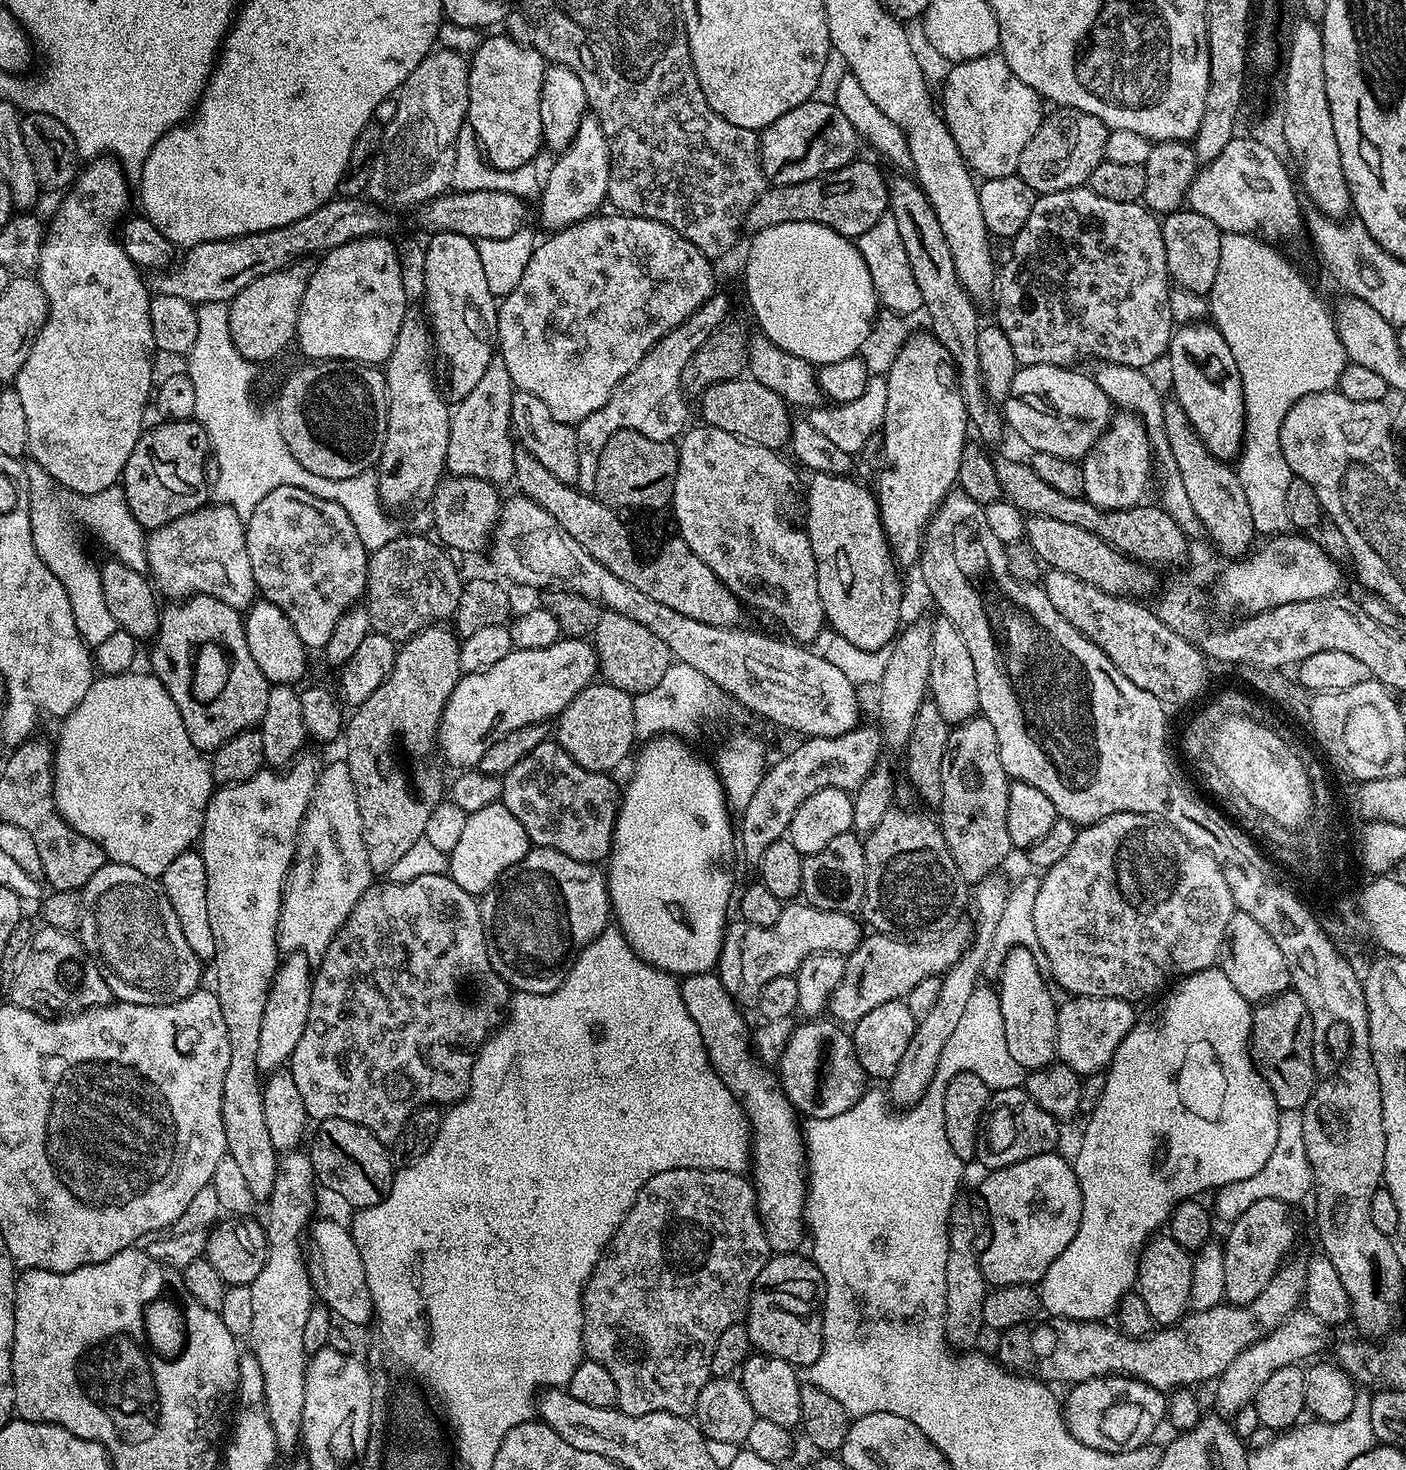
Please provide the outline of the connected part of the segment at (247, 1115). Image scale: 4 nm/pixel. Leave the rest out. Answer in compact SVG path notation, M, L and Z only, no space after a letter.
M301 754L288 765L286 770L262 770L254 774L241 784L225 784L217 787L212 794L212 800L204 815L204 826L200 829L198 851L200 857L206 862L206 906L210 910L210 930L214 930L214 946L216 947L216 985L214 991L218 1002L222 1006L222 1018L226 1018L226 1034L230 1038L230 1066L226 1066L226 1082L222 1082L222 1122L226 1130L226 1142L228 1143L227 1155L238 1162L242 1174L246 1178L246 1186L250 1190L253 1201L267 1201L272 1193L272 1187L276 1181L278 1167L278 1153L270 1142L270 1133L266 1131L266 1114L264 1113L264 1093L261 1086L262 1073L258 1066L258 1034L262 1031L262 1010L266 1010L268 1001L268 988L272 985L272 977L276 975L278 959L278 937L276 927L280 921L280 902L284 898L284 885L288 878L288 870L292 867L292 857L296 855L296 845L300 835L300 823L304 821L304 815L308 809L308 802L312 797L312 791L316 785L316 777L320 774L321 765L307 754Z

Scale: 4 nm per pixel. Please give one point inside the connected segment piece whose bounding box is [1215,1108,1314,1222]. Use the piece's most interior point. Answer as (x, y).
(1287, 1175)

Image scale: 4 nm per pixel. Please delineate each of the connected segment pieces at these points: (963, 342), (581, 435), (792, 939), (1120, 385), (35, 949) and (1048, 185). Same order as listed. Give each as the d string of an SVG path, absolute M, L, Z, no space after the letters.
M900 174L896 181L893 179L889 183L888 206L890 215L898 226L898 234L902 238L902 246L910 262L910 270L920 291L923 311L928 311L928 320L932 323L930 331L937 342L948 351L953 364L956 365L958 387L960 395L964 397L964 408L968 411L971 427L981 436L979 439L985 445L996 444L1003 438L1004 432L1006 433L1006 421L999 407L990 406L980 383L976 339L978 330L982 327L982 319L980 320L972 309L973 301L958 282L950 246L946 242L946 234L942 234L942 222L938 222L924 189L915 179L907 180L904 174Z
M714 294L697 312L690 314L688 320L683 320L676 328L671 328L648 351L646 358L642 358L642 362L638 362L638 366L634 366L634 370L630 370L630 374L626 374L624 381L612 391L606 406L594 410L594 414L587 416L581 424L575 425L576 441L578 442L578 478L575 487L579 491L588 494L595 489L598 458L602 454L606 442L610 442L610 438L614 434L618 434L618 430L634 430L638 434L646 434L646 438L654 438L654 442L675 441L685 431L683 400L686 400L686 396L680 386L682 370L686 370L686 362L690 362L690 358L698 350L698 346L702 346L702 342L706 342L706 338L710 338L710 334L729 319L727 316L727 298L720 296L720 294Z
M792 902L785 907L774 926L763 928L749 924L745 927L740 922L729 923L724 933L724 945L720 948L720 981L737 1001L751 1001L760 995L762 986L766 986L770 978L791 976L799 972L800 965L808 956L822 952L855 952L862 939L861 921L856 921L856 918L847 912L831 912L807 902Z
M1100 362L1095 365L1097 368L1090 372L1092 380L1095 384L1099 384L1105 389L1113 401L1120 403L1121 407L1129 408L1139 416L1140 421L1144 423L1144 429L1148 432L1148 443L1152 447L1152 455L1154 457L1154 476L1160 479L1160 500L1159 507L1170 514L1170 518L1174 518L1174 522L1178 522L1178 526L1189 538L1195 538L1201 535L1202 529L1198 514L1194 514L1194 506L1190 503L1190 498L1186 495L1183 488L1182 474L1178 474L1178 462L1174 462L1174 450L1170 450L1170 442L1166 438L1166 430L1164 429L1164 402L1165 397L1160 396L1152 380L1148 377L1147 371L1131 368L1125 364L1109 364Z
M40 926L35 929L30 954L23 963L22 970L14 978L10 987L11 1003L22 1006L31 1012L44 1014L75 1014L85 1008L103 1006L113 999L112 988L104 981L105 973L98 967L97 961L89 956L84 945L71 931Z
M1062 106L1054 114L1041 119L1034 138L1030 138L1030 142L1026 142L1026 150L1022 150L1022 154L1018 158L1015 175L1020 176L1022 182L1026 182L1026 186L1030 186L1030 190L1034 190L1042 196L1054 194L1058 190L1070 190L1087 185L1090 174L1105 160L1104 151L1109 131L1108 125L1103 124L1098 118L1094 118L1094 114L1086 114L1077 108Z

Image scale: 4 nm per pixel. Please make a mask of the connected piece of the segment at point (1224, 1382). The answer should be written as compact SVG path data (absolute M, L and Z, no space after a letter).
M1297 1310L1292 1312L1281 1322L1269 1336L1264 1336L1258 1342L1254 1342L1230 1366L1226 1366L1224 1373L1215 1381L1216 1408L1215 1411L1221 1417L1232 1418L1239 1414L1243 1408L1249 1407L1255 1401L1256 1392L1278 1370L1286 1364L1304 1362L1307 1356L1316 1356L1320 1348L1328 1344L1329 1325L1323 1324L1312 1312Z

